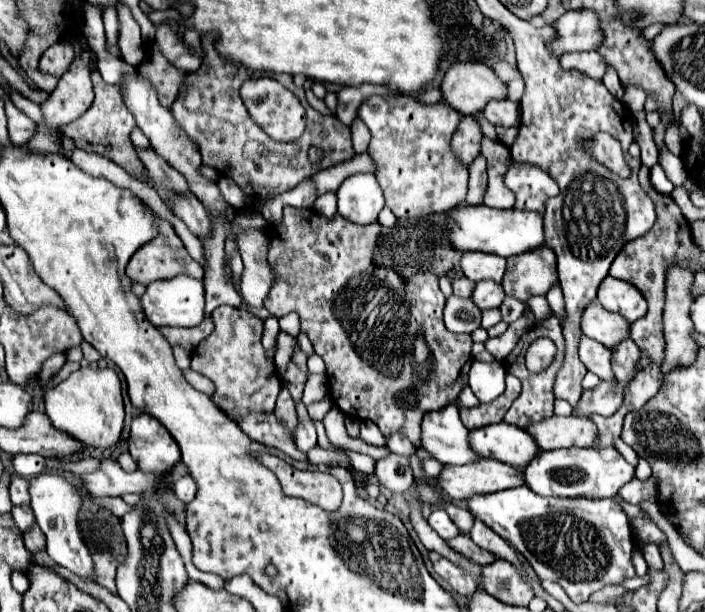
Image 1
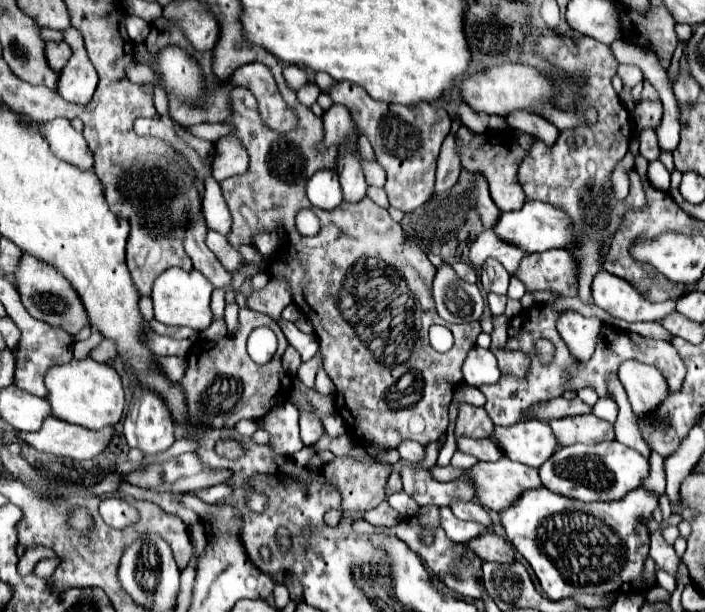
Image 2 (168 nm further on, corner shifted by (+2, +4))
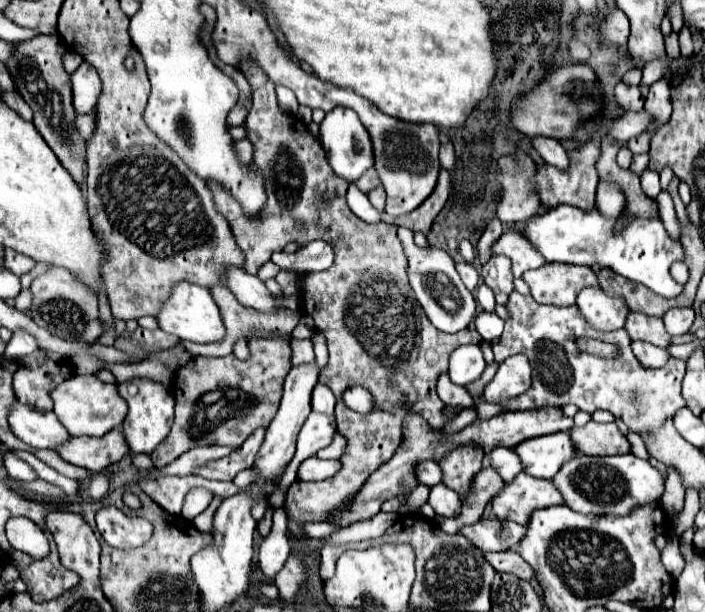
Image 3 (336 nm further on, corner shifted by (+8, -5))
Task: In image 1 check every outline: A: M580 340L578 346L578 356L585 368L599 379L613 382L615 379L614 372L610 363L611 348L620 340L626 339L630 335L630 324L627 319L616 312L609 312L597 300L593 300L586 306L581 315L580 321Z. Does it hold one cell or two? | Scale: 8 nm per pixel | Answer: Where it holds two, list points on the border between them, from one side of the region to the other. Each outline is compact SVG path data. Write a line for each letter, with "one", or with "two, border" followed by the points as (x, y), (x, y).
A: two, border (581, 332), (596, 341), (610, 349)

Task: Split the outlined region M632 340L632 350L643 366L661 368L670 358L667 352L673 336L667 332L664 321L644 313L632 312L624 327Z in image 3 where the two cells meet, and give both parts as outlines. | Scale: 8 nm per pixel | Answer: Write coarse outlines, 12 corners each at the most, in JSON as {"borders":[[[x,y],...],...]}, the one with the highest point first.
{"borders":[[[630,313],[632,341],[667,348],[673,339],[662,318]],[[632,341],[639,362],[661,368],[670,358],[666,348]]]}

